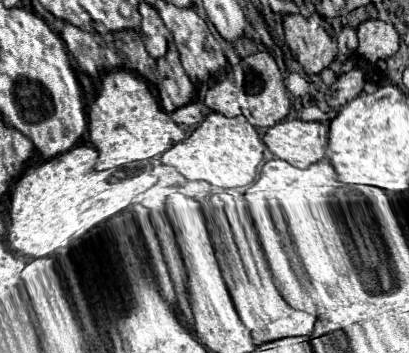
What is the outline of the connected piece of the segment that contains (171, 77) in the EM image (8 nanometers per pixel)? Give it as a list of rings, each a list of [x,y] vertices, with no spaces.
[[[169,43],[166,54],[157,60],[157,68],[166,71],[166,77],[158,86],[160,105],[164,111],[174,110],[190,104],[195,87],[184,72],[174,43]]]

